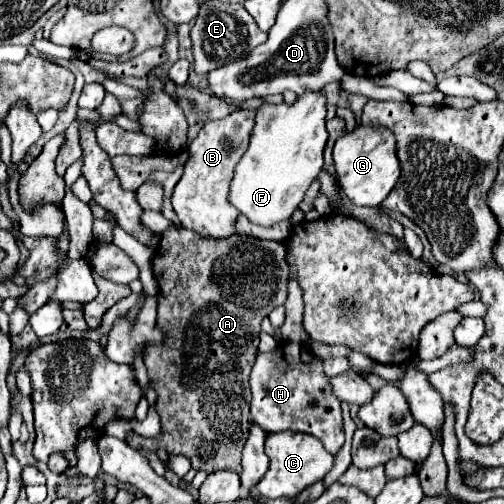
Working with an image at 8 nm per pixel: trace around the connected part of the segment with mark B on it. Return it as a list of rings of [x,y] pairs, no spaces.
[[[236,109],[228,117],[208,121],[198,137],[190,143],[190,159],[184,165],[184,175],[172,193],[172,205],[184,229],[190,229],[202,237],[228,237],[234,233],[236,207],[228,201],[234,167],[244,155],[254,123],[254,111]]]

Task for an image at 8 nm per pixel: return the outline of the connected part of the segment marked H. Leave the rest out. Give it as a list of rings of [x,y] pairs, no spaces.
[[[278,343],[276,351],[264,355],[258,353],[250,375],[250,413],[252,421],[258,423],[266,433],[278,431],[300,431],[310,433],[322,441],[328,453],[336,455],[344,445],[342,411],[340,401],[328,387],[328,377],[322,371],[318,357],[310,353],[306,345]]]

